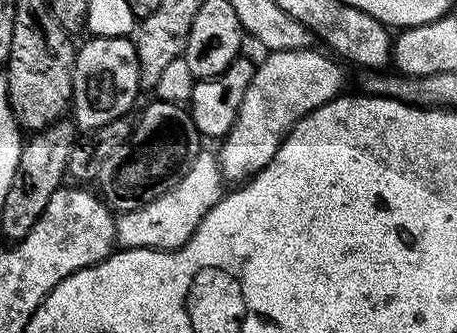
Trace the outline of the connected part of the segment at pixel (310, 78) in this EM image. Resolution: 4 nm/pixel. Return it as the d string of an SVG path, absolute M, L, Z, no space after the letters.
M316 47L298 50L278 50L269 52L264 62L259 62L254 71L254 79L250 79L250 87L246 87L246 95L242 95L242 107L238 107L238 115L234 127L228 136L219 142L220 175L225 182L243 183L256 176L266 168L270 159L278 151L280 144L288 137L288 133L306 115L310 115L318 107L330 103L341 96L344 85L344 69L335 56L327 52L319 53Z

